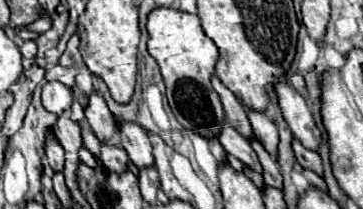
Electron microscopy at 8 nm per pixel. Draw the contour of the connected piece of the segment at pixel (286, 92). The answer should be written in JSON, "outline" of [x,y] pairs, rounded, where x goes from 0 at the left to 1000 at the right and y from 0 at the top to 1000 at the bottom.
{"outline":[[[785,388],[763,397],[758,435],[769,464],[780,560],[796,589],[813,665],[829,675],[835,703],[873,722],[884,694],[884,627],[879,627],[851,512],[846,512],[840,474]]]}

